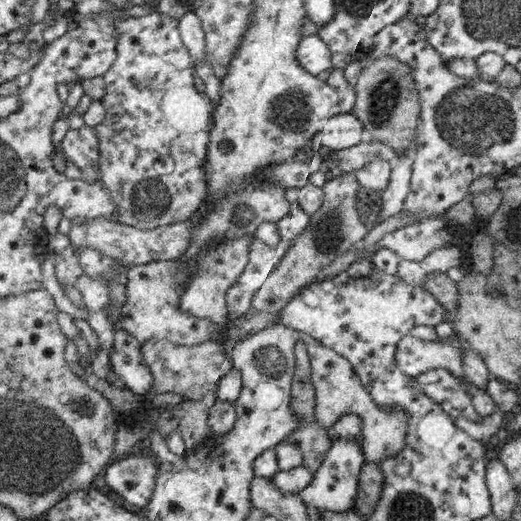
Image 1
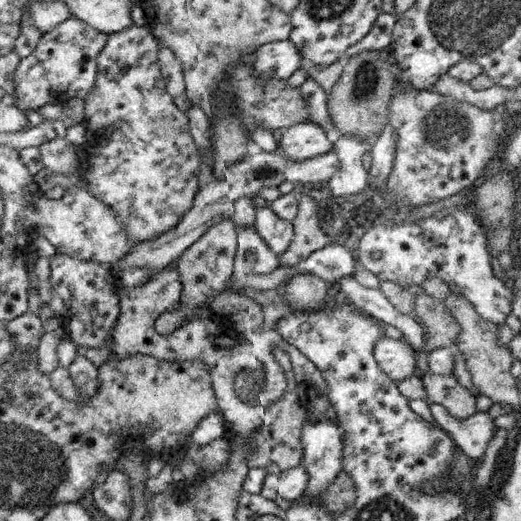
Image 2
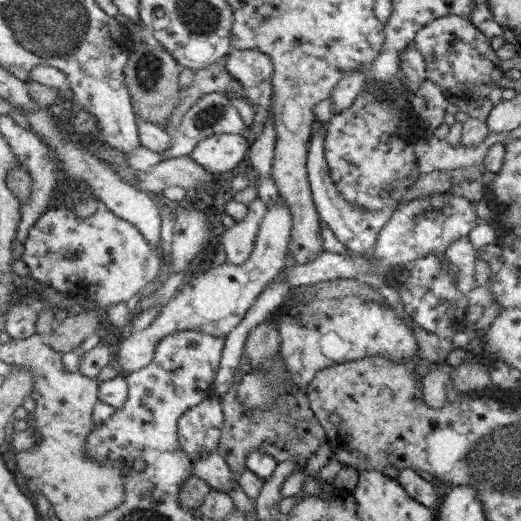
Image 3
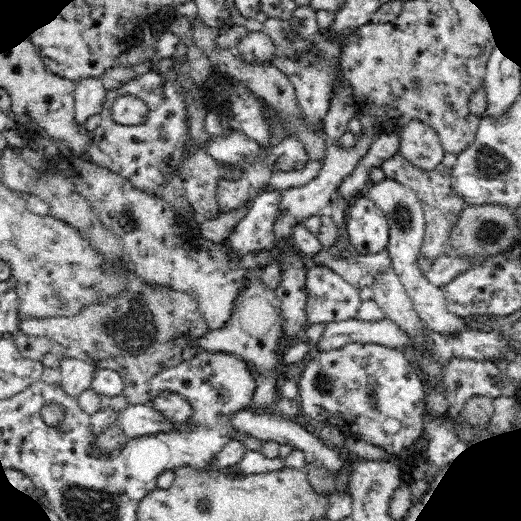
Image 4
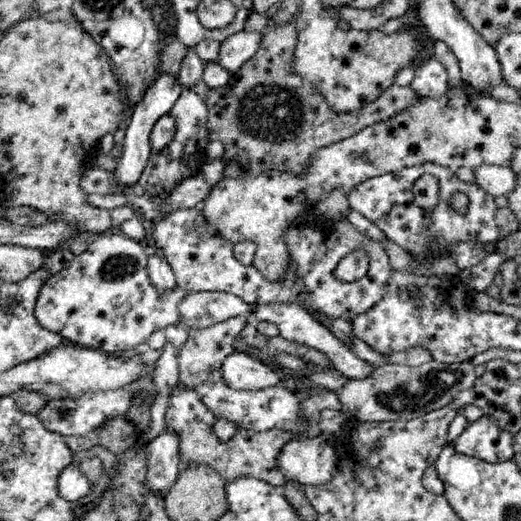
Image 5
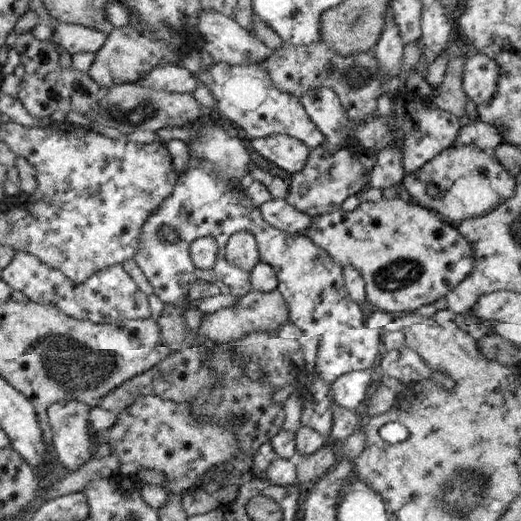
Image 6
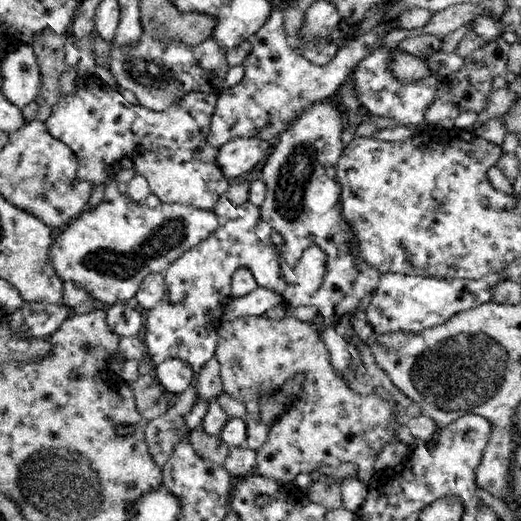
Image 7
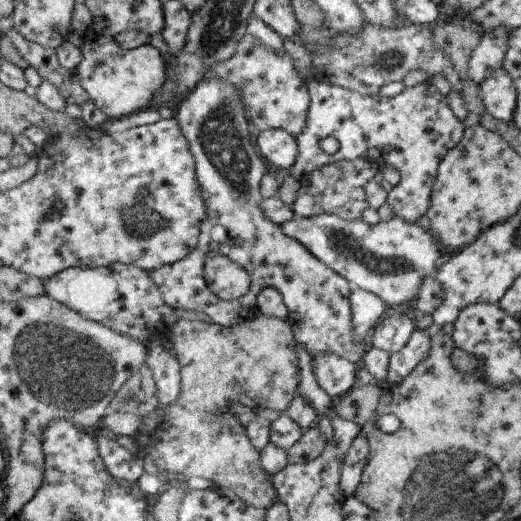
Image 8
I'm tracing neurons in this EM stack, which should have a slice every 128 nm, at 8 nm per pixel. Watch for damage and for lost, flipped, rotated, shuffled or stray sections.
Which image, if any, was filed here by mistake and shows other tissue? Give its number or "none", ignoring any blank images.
none

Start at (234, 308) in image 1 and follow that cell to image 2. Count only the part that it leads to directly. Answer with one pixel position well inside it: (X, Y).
(251, 255)

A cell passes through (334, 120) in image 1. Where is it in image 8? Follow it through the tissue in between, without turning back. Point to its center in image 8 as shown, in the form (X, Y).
(277, 146)

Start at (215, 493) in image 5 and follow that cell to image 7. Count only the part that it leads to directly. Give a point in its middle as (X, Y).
(160, 18)

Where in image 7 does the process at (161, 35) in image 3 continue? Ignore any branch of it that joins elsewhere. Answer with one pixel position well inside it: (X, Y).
(239, 4)

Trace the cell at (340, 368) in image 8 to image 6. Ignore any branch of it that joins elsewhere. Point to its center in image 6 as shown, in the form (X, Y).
(349, 391)

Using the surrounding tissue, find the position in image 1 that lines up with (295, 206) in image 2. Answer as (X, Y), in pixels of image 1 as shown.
(321, 194)

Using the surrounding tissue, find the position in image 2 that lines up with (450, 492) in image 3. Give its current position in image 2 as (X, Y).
(71, 498)

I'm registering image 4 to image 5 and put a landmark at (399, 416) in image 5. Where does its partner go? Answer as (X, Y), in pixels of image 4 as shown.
(341, 68)

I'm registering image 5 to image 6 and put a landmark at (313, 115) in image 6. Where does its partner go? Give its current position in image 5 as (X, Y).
(228, 416)

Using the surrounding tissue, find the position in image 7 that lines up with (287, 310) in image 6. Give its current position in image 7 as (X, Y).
(219, 303)

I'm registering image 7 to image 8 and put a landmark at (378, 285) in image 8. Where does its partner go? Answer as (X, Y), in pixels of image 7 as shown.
(136, 279)

